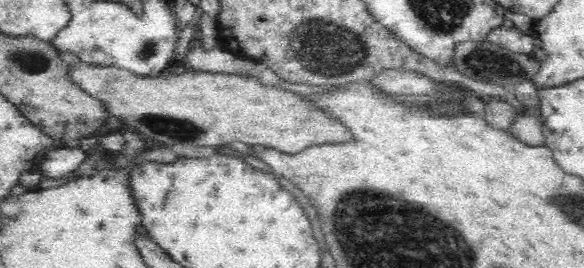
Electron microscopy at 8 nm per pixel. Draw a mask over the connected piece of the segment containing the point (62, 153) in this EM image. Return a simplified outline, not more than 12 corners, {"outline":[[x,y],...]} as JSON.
{"outline":[[55,145],[40,160],[49,178],[73,174],[85,160],[79,148]]}

